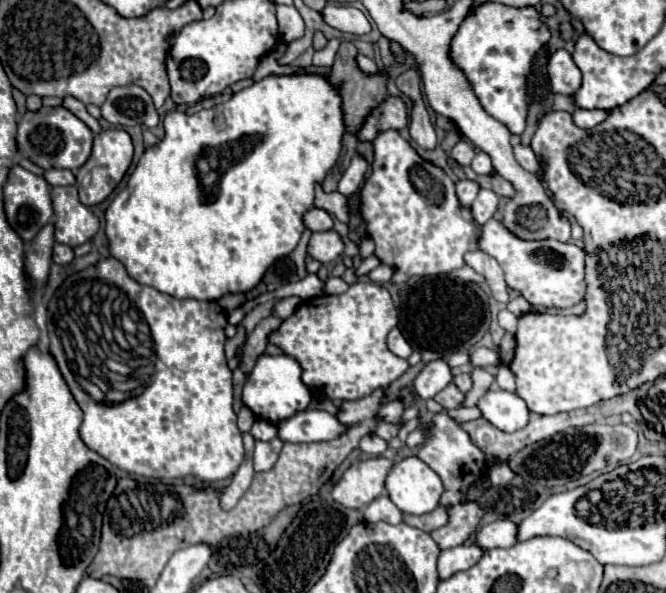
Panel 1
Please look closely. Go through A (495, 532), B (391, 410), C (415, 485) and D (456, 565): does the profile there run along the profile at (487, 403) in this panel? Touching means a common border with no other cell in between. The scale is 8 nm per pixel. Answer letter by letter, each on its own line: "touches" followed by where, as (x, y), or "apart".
A: apart
B: apart
C: apart
D: apart

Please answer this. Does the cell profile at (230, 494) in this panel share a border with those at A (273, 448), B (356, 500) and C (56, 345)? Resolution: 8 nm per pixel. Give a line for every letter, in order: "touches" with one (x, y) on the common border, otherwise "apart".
A: touches (252, 457)
B: apart
C: touches (242, 460)

